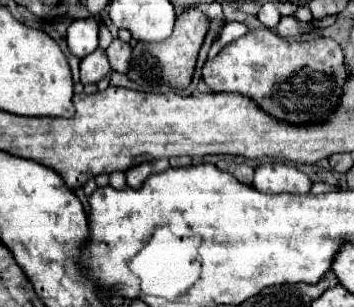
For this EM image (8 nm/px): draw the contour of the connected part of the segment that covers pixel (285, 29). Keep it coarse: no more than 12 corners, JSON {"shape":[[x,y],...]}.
{"shape":[[281,17],[277,33],[301,37],[305,25],[295,17]]}

